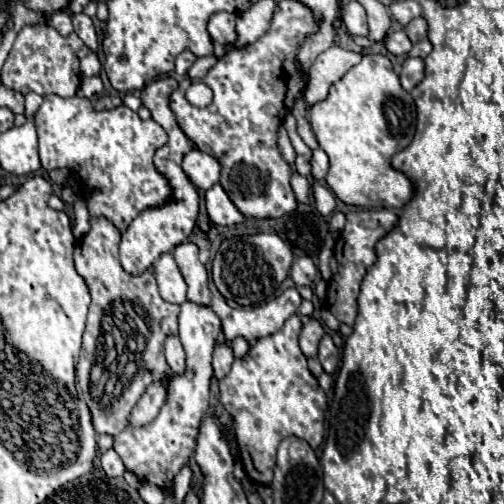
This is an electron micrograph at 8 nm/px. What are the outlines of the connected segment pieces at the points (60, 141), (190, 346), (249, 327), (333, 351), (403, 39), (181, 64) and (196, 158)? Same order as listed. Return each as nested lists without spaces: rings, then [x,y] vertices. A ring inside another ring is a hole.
[[[51,94],[43,98],[43,104],[35,114],[35,126],[39,134],[41,166],[45,170],[69,168],[75,178],[81,178],[81,188],[89,200],[91,216],[105,216],[121,232],[125,232],[127,224],[131,224],[131,220],[143,212],[143,208],[153,208],[155,204],[163,204],[163,200],[167,200],[167,180],[163,180],[163,176],[159,176],[151,164],[155,148],[167,142],[167,134],[163,128],[159,128],[159,124],[155,124],[155,120],[141,120],[137,112],[129,110],[127,106],[95,112],[87,98],[61,98]]]
[[[189,300],[181,304],[179,338],[187,352],[187,372],[183,376],[171,378],[167,402],[151,424],[143,428],[127,426],[119,436],[115,436],[117,454],[123,458],[127,470],[133,472],[141,482],[153,482],[163,490],[171,490],[175,474],[183,464],[189,462],[191,454],[195,452],[199,426],[209,410],[209,398],[211,398],[209,386],[213,378],[211,356],[219,334],[221,334],[221,320],[211,306],[201,306]]]
[[[289,288],[263,306],[234,309],[229,317],[222,320],[225,340],[231,342],[237,336],[241,336],[253,344],[261,336],[271,336],[283,326],[283,322],[289,316],[293,316],[299,310],[299,304],[299,292],[295,288]]]
[[[327,334],[323,336],[323,340],[321,340],[321,344],[319,344],[319,356],[317,356],[317,358],[319,358],[319,362],[321,362],[321,366],[323,366],[323,370],[325,370],[327,374],[333,374],[333,372],[335,372],[341,354],[339,354],[339,350],[335,348],[331,336],[327,336]]]
[[[397,30],[397,32],[391,32],[383,38],[383,44],[385,48],[395,54],[395,56],[403,56],[403,54],[409,54],[411,50],[411,42],[407,38],[407,34],[403,30]]]
[[[185,50],[185,52],[181,52],[179,56],[177,56],[177,60],[175,60],[175,72],[177,74],[187,74],[187,70],[191,68],[191,64],[197,60],[197,56],[193,54],[193,52],[189,52],[189,50]]]
[[[193,148],[183,158],[183,172],[189,176],[189,180],[197,188],[209,190],[213,184],[219,182],[221,166],[219,166],[219,162],[213,156],[209,156],[209,154]]]

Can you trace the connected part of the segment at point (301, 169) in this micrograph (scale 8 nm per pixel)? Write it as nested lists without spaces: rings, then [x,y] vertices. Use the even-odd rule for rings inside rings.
[[[287,114],[287,120],[283,120],[283,126],[287,128],[289,138],[293,142],[293,148],[295,148],[295,166],[297,166],[297,172],[301,176],[311,176],[311,148],[301,140],[301,136],[297,134],[295,124],[297,124],[295,116]]]

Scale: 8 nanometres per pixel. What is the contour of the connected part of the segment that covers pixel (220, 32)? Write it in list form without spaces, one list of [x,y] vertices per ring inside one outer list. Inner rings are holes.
[[[219,12],[209,20],[209,34],[215,42],[223,46],[231,46],[237,42],[237,32],[235,32],[235,14]]]

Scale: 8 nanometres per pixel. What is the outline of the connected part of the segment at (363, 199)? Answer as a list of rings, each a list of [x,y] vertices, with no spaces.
[[[365,54],[357,66],[353,66],[339,82],[331,86],[329,98],[315,104],[309,112],[309,124],[321,144],[321,148],[329,156],[329,174],[327,184],[335,192],[339,200],[345,204],[361,206],[361,208],[395,208],[401,210],[415,194],[413,182],[391,166],[391,158],[395,152],[401,152],[415,134],[415,104],[409,92],[405,92],[399,84],[399,76],[393,72],[393,66],[383,54]]]

